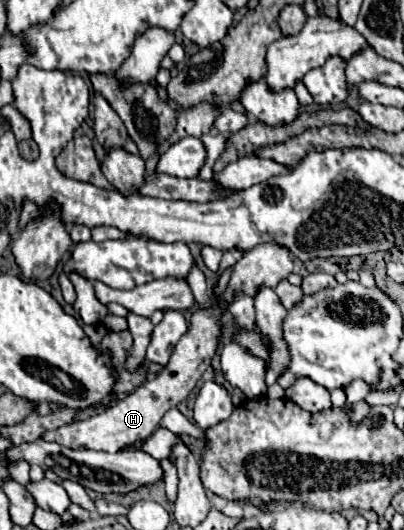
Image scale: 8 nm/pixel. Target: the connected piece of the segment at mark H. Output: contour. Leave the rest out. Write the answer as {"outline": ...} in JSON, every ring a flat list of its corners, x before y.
{"outline":[[215,308,211,310,197,310,191,316,191,328,187,330,185,338,175,346,175,352,167,366,155,376,145,380,133,394,127,394,125,398,117,400,111,408,105,408,101,414,77,420,67,426,59,426,55,430,47,430,41,438,47,442,57,442,65,448,89,448,89,450,103,450,103,452,117,452,123,446,143,442,147,436,151,436,159,428,159,420,163,414,177,406,181,400,189,396,189,392,195,388,197,380,209,366,215,348,217,348,217,336,219,336,219,322]]}

